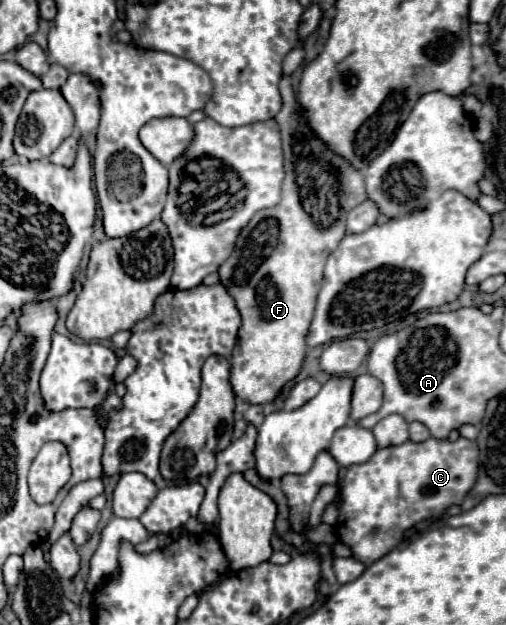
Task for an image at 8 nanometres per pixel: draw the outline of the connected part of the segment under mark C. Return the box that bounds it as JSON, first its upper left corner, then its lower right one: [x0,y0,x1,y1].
[335,438,479,566]

